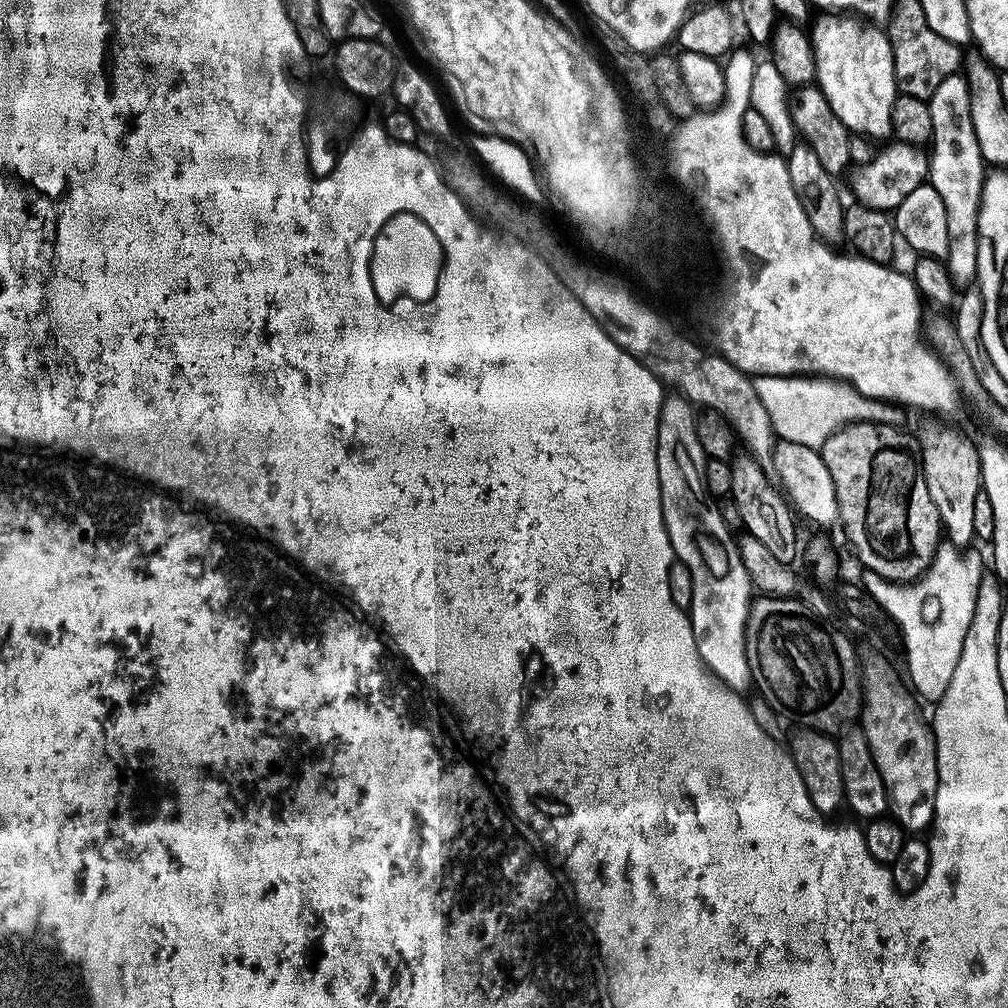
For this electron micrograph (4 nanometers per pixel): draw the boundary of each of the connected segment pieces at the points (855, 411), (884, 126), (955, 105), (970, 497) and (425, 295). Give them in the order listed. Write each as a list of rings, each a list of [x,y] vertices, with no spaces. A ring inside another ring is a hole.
[[[807,375],[756,376],[753,384],[758,398],[762,398],[762,404],[770,416],[777,437],[817,450],[824,446],[830,434],[848,423],[868,420],[897,426],[906,424],[907,413],[899,405],[870,399],[841,379]]]
[[[820,14],[810,39],[816,59],[816,78],[820,92],[830,102],[830,110],[842,118],[849,133],[867,136],[872,142],[887,141],[892,136],[892,107],[898,95],[894,74],[894,54],[889,33],[883,27],[856,14]]]
[[[957,74],[942,82],[928,101],[932,139],[928,180],[938,190],[942,202],[946,202],[946,230],[950,234],[950,246],[946,257],[949,278],[956,286],[971,285],[978,266],[978,210],[982,198],[982,186],[986,165],[978,138],[974,134],[974,122],[970,116],[970,90],[967,79]]]
[[[928,418],[920,428],[918,447],[920,465],[926,478],[926,490],[930,490],[930,502],[940,515],[943,533],[957,546],[973,543],[974,501],[982,495],[980,483],[980,453],[977,445],[971,444],[960,432],[955,432],[948,424],[939,424],[939,419]]]
[[[394,210],[387,222],[378,226],[371,246],[376,253],[374,275],[384,290],[381,305],[390,307],[390,310],[409,308],[412,312],[425,311],[426,306],[434,302],[434,294],[440,292],[446,266],[446,250],[443,250],[442,242],[438,242],[438,234],[434,234],[434,229],[417,212]]]

